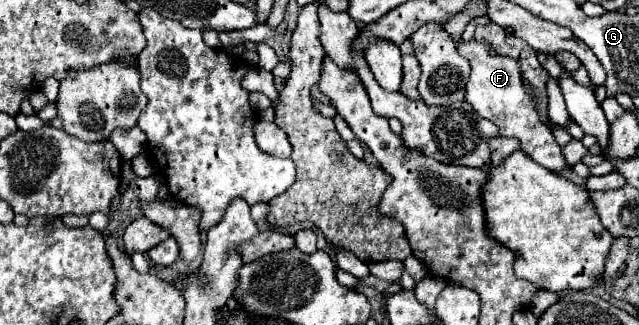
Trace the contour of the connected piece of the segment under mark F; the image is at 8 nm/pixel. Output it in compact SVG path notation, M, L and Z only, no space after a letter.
M455 38L455 42L457 42L457 52L471 64L471 78L467 82L467 94L465 94L465 100L471 104L471 108L475 108L479 116L491 120L499 128L499 136L517 138L521 150L527 156L531 156L537 164L555 172L569 168L563 160L561 148L555 142L549 126L545 126L545 122L539 118L535 96L523 84L521 76L523 72L519 68L519 62L515 58L497 54L495 48L491 48L491 44L487 44L485 40L461 42L461 38Z

